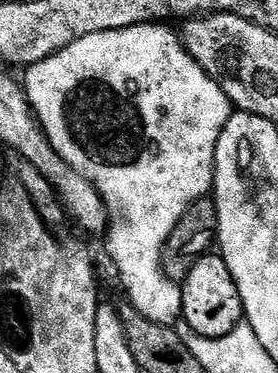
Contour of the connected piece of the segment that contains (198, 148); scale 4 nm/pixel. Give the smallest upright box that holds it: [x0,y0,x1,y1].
[22,18,234,326]

